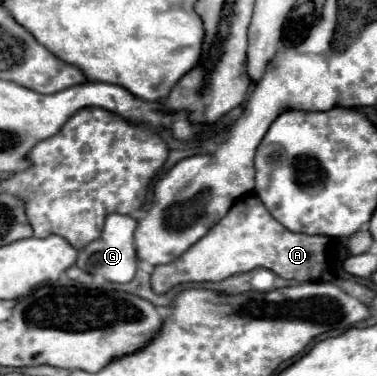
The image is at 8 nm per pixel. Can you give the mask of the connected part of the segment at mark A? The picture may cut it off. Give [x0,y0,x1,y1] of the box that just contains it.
[151,195,331,293]

